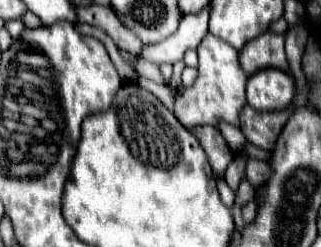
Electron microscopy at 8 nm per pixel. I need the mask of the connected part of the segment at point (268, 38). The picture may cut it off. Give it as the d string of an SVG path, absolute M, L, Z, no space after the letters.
M265 32L245 44L245 48L239 52L239 64L247 76L265 68L279 68L289 72L289 62L283 50L283 34Z

